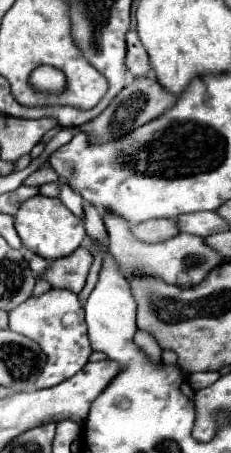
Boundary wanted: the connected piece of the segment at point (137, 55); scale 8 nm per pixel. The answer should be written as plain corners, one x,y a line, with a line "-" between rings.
129,31
127,33
127,69
131,73
131,77
145,77
149,73
149,57
147,51
143,47
143,43
139,41
137,31

